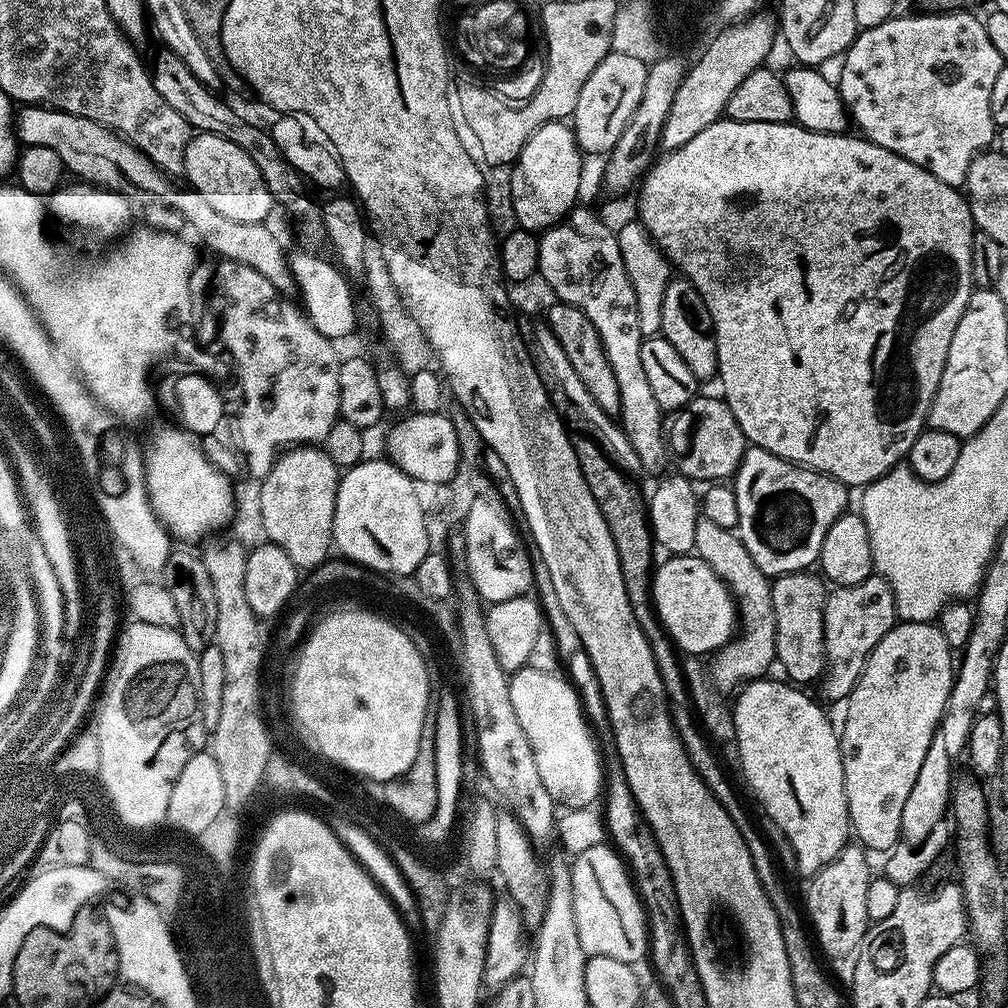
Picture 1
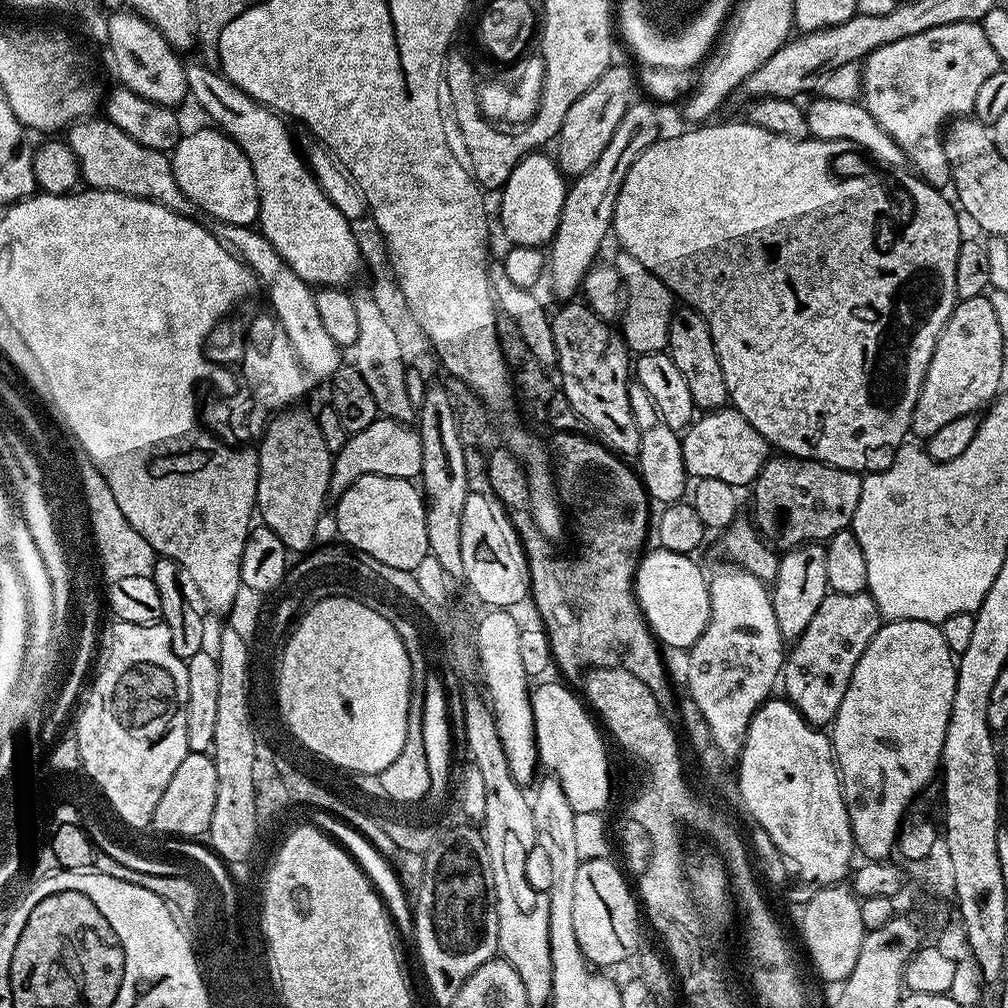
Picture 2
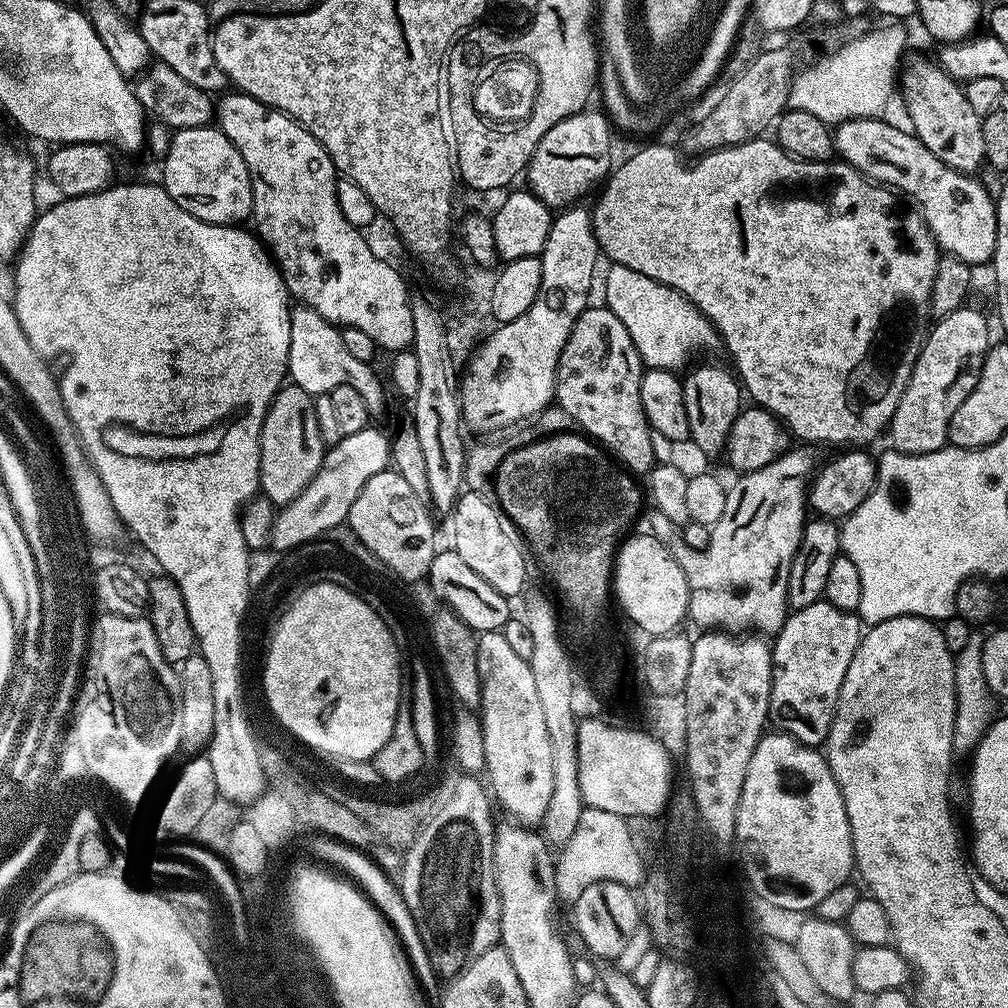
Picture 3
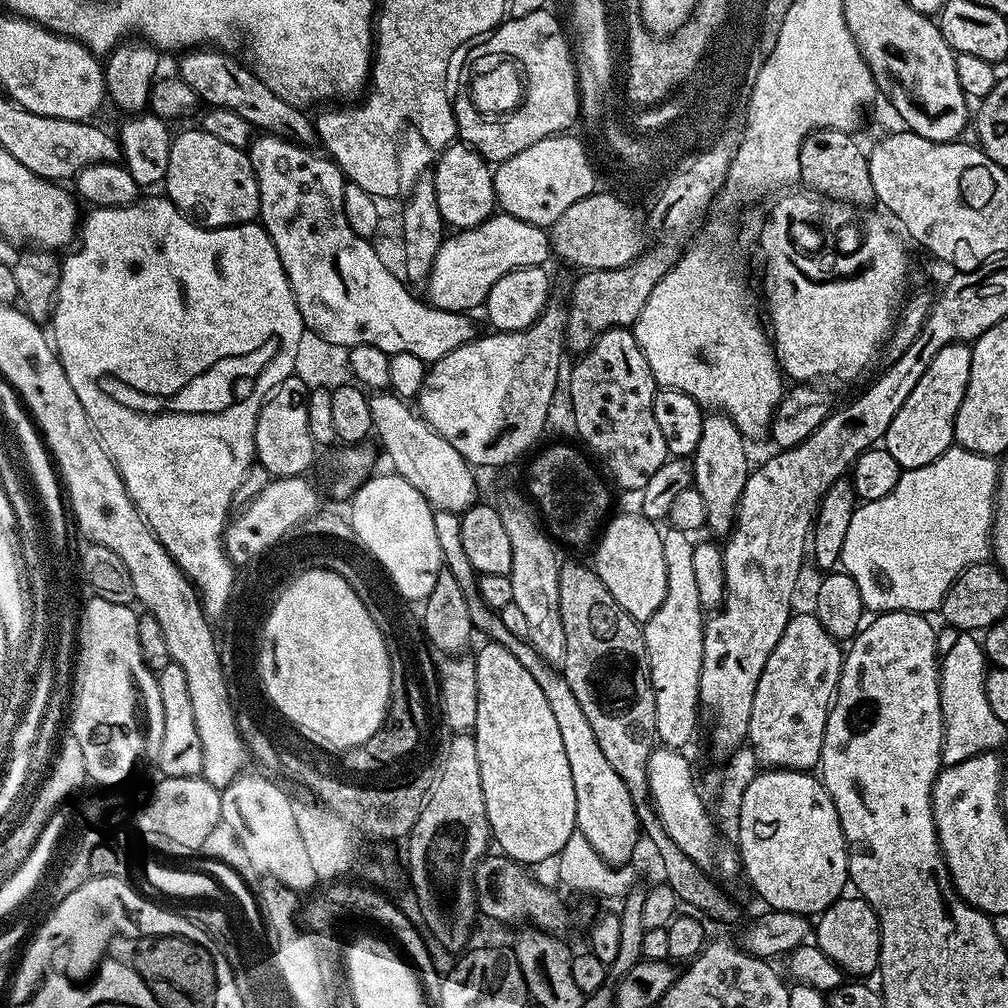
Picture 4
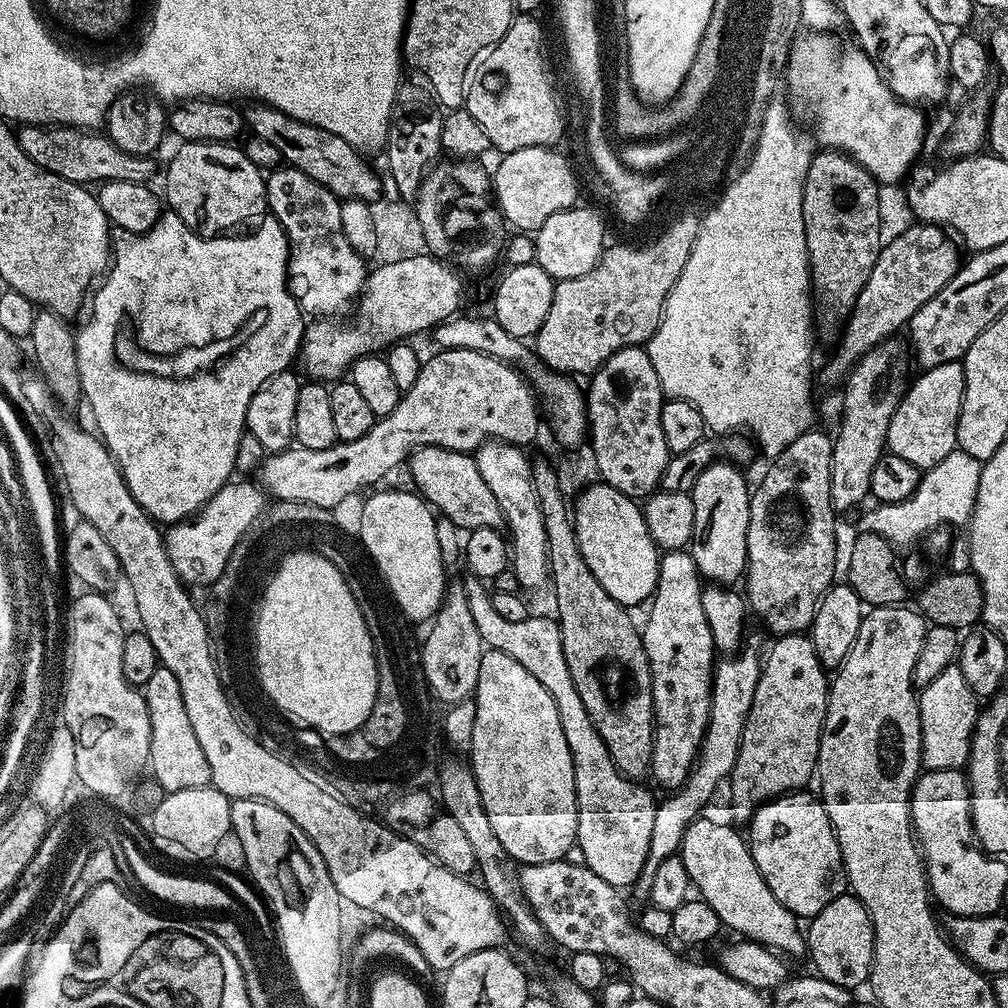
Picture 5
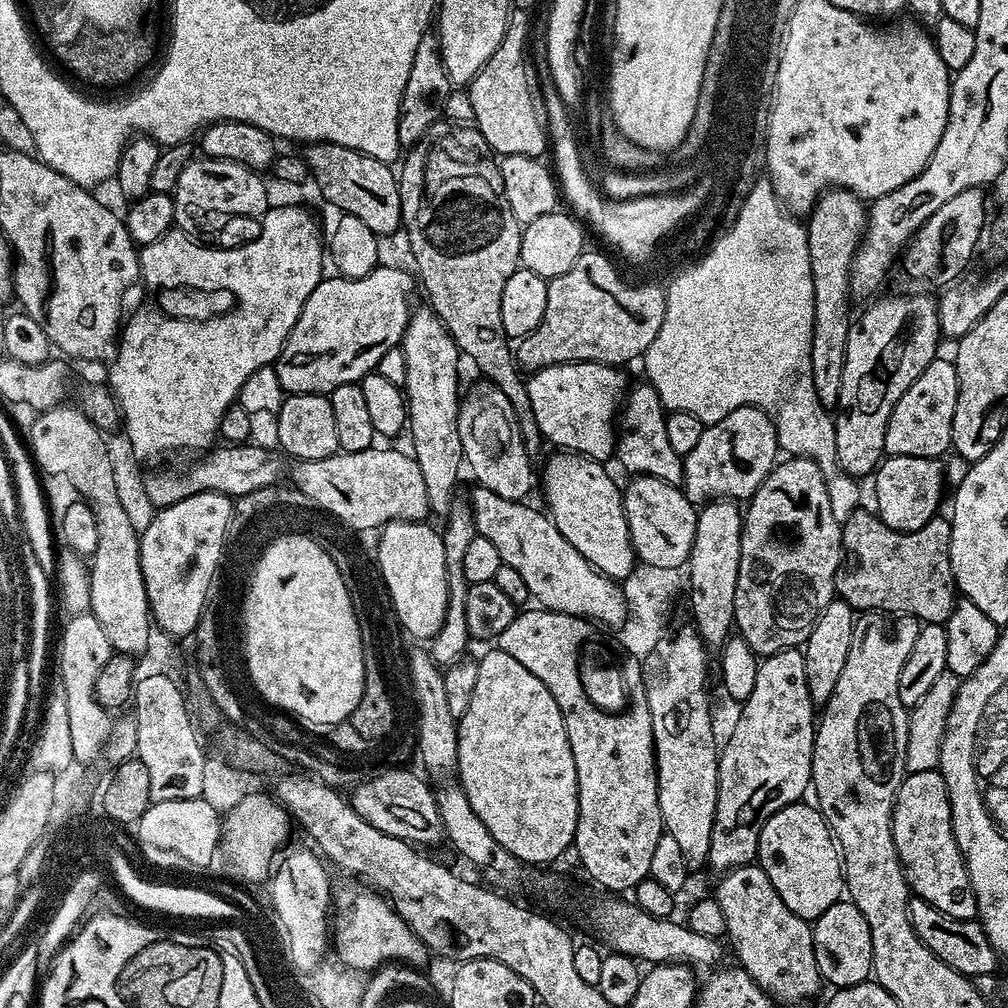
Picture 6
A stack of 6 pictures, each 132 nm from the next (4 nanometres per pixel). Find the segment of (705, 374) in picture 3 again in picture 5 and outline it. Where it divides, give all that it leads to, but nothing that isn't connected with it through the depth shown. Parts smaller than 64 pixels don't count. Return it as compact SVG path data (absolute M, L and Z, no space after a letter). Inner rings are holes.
M713 462L706 470L702 470L691 488L694 530L690 551L705 581L732 586L745 575L748 567L748 527L752 498L750 484L748 488L740 473L743 471L735 463L723 463Z

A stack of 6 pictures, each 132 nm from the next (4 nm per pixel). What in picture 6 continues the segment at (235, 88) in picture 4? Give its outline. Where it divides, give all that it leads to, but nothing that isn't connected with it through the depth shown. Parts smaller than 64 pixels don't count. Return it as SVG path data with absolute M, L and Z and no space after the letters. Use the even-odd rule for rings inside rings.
M308 144L305 149L303 149L302 155L305 162L308 163L311 179L314 184L316 180L321 194L334 207L341 208L339 211L343 215L353 216L362 222L366 222L366 226L370 226L370 230L374 230L374 234L379 237L397 231L401 227L400 181L397 173L389 165L384 164L378 158L370 158L358 150L350 150L346 146L338 146L337 144Z

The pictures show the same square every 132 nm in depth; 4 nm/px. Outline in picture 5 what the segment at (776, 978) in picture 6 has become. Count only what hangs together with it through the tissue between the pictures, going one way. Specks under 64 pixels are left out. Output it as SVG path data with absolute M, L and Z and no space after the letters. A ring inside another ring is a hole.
M697 818L693 820L692 825L684 831L684 841L680 843L678 853L681 862L686 866L686 874L691 887L698 891L699 899L704 900L714 914L718 914L721 925L725 929L733 928L737 937L753 940L759 944L764 944L767 948L783 954L785 957L804 956L806 952L806 932L802 927L801 921L778 898L774 898L774 890L766 886L766 878L762 878L762 870L754 862L752 852L748 848L747 839L740 836L731 828L733 825L719 824L716 820L704 820Z

